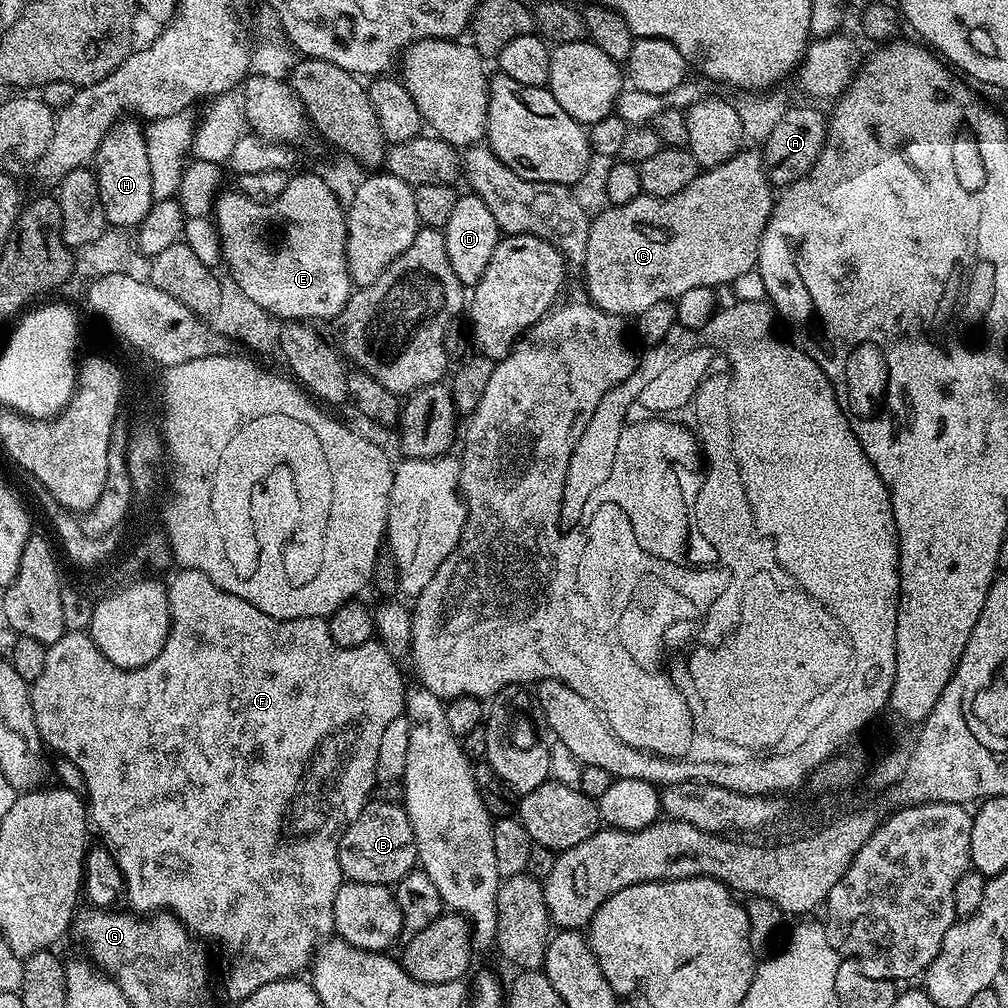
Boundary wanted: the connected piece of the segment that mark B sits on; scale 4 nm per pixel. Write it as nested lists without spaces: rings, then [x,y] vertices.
[[[373,799],[354,818],[354,822],[340,833],[338,854],[340,869],[345,881],[363,884],[387,884],[395,886],[406,873],[417,867],[416,843],[410,818],[401,805],[387,805]]]

